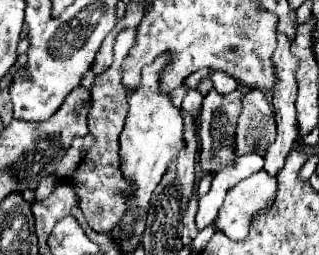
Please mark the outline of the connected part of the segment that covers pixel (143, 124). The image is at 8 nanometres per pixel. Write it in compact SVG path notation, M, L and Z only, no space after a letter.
M160 54L148 68L142 70L142 82L136 90L128 96L128 118L124 124L124 130L120 134L120 160L122 160L122 172L126 178L130 178L136 188L130 198L130 206L148 208L152 192L160 184L162 176L166 174L170 162L174 162L180 154L180 148L184 146L182 136L182 114L180 108L172 104L170 94L160 90L160 76L162 68L170 62L170 54Z

